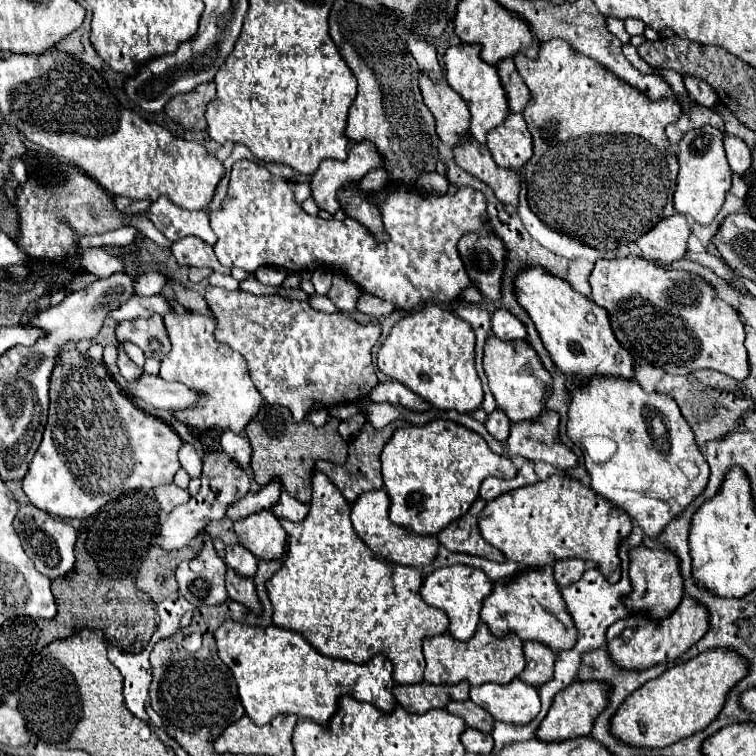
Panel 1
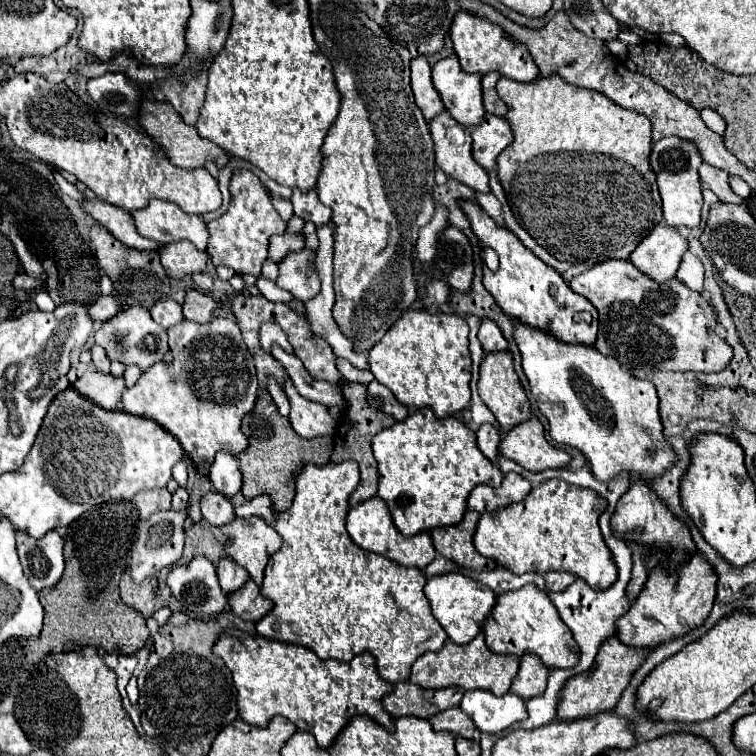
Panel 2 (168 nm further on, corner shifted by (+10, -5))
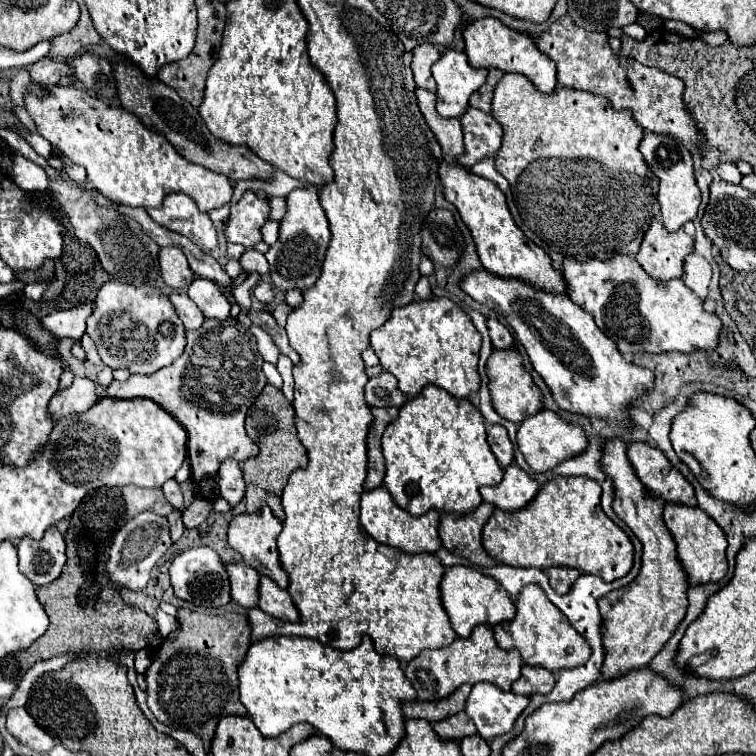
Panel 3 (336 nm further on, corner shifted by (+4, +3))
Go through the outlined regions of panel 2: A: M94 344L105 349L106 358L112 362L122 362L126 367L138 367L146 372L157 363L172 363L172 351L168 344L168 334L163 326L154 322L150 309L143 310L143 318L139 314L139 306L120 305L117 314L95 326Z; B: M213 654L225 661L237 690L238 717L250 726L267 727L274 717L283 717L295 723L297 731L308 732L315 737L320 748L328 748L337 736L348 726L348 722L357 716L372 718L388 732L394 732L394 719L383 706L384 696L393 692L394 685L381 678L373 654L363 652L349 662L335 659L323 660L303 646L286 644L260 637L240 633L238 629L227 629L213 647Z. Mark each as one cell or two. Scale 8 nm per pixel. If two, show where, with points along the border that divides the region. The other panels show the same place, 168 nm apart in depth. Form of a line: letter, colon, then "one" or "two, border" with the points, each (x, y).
A: one
B: one

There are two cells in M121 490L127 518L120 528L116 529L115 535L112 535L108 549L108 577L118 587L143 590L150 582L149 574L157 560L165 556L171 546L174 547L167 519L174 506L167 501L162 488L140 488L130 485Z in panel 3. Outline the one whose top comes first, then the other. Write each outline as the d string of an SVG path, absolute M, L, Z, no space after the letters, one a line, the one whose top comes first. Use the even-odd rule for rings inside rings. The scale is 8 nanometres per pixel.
M125 486L122 490L127 517L134 517L139 513L150 511L162 516L168 516L173 505L167 501L162 488L140 488L139 486Z
M145 511L134 517L127 517L112 535L112 542L108 549L108 577L118 587L130 590L143 590L150 582L149 574L157 560L167 554L167 550L174 547L169 529L167 516Z

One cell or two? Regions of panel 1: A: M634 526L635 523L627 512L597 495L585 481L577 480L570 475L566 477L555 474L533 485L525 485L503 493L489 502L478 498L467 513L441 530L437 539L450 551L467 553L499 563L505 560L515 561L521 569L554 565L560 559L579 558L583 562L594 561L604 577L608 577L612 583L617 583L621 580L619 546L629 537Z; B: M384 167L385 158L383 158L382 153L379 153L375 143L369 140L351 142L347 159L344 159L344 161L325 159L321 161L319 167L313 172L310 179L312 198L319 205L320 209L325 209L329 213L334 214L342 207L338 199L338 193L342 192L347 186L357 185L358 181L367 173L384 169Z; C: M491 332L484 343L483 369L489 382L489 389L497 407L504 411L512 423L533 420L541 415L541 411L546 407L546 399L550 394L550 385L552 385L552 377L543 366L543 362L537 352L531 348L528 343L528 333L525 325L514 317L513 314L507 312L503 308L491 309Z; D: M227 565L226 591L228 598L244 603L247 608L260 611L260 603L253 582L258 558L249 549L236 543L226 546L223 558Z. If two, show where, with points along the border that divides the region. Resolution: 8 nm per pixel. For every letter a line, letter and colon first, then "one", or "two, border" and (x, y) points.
A: two, border (488, 502), (477, 515), (478, 529), (480, 534), (506, 559)
B: one
C: two, border (491, 334), (503, 340), (526, 339)
D: two, border (227, 566), (230, 566), (241, 576), (252, 578)

